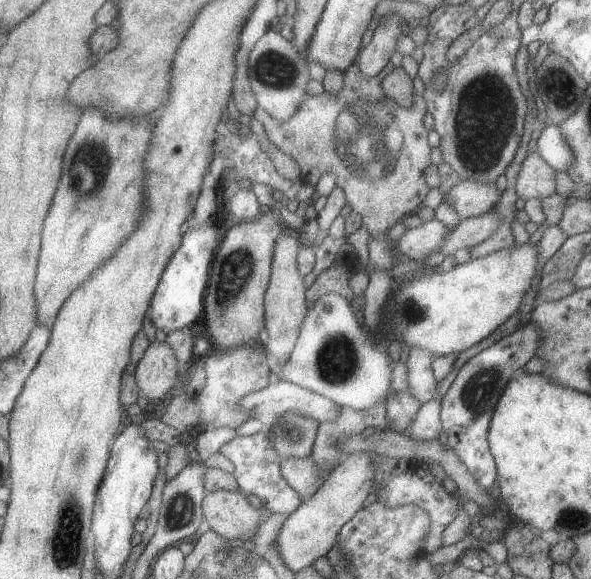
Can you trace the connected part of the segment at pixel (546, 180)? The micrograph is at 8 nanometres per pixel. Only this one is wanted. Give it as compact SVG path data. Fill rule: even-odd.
M530 149L516 179L517 196L523 200L550 196L555 192L555 172L535 149Z

